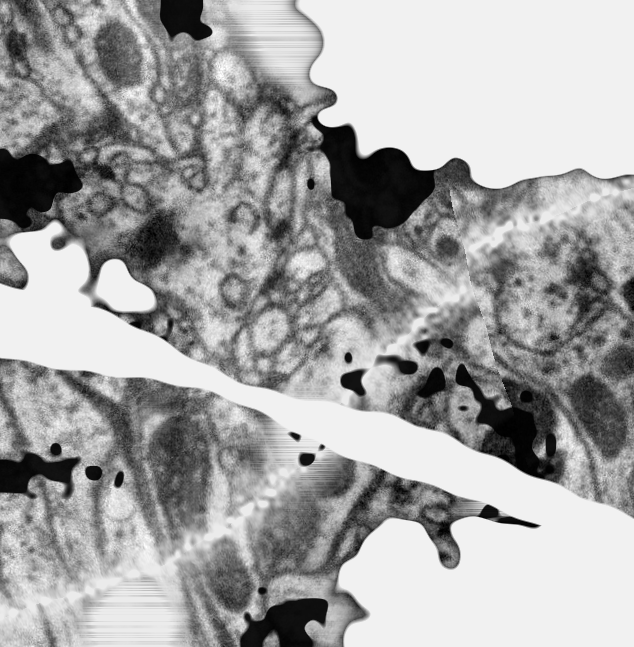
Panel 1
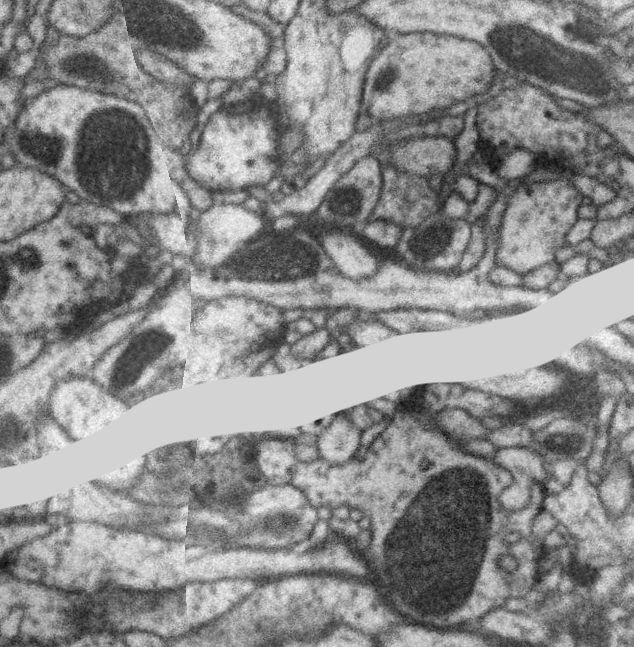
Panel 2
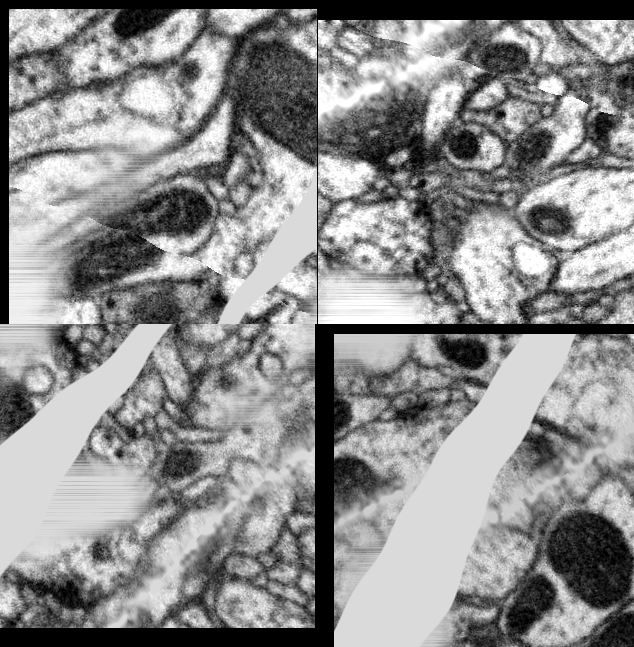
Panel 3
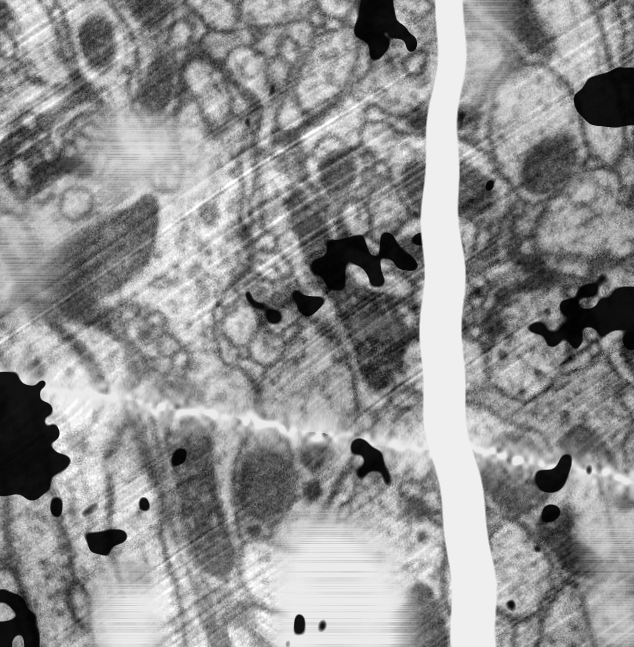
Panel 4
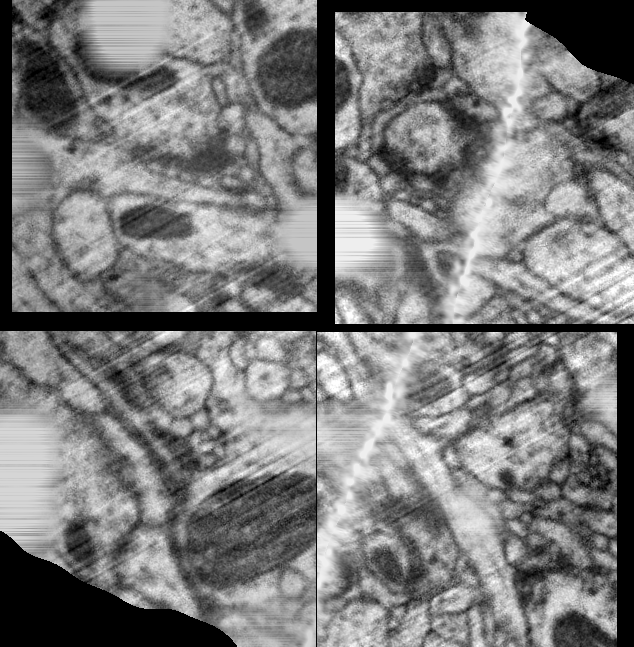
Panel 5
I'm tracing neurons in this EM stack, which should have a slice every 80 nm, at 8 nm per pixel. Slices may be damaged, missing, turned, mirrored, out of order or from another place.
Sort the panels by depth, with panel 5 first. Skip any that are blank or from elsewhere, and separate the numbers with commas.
5, 2, 3, 4, 1

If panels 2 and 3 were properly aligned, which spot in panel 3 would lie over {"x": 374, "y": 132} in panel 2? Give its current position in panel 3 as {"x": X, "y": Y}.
{"x": 513, "y": 181}

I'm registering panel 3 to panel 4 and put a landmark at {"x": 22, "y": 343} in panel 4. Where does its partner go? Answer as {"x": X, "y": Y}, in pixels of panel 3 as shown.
{"x": 210, "y": 53}

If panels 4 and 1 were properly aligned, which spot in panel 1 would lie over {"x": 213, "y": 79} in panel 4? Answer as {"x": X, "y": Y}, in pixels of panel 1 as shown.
{"x": 243, "y": 80}

